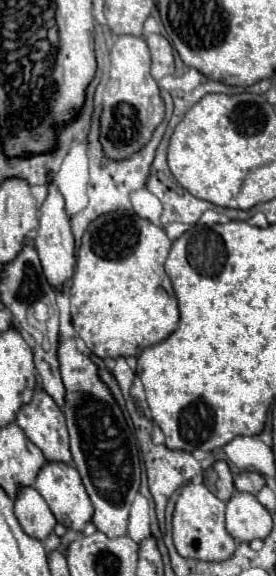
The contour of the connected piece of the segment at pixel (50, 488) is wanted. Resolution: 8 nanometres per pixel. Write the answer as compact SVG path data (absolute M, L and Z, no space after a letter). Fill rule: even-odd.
M46 461L42 465L42 469L38 471L38 477L36 477L36 483L34 483L34 489L44 497L44 501L48 503L48 507L52 509L54 517L66 525L68 529L74 529L74 531L82 531L84 525L92 519L92 503L90 503L90 497L82 485L82 479L80 479L80 473L66 465L66 463L60 463L60 461Z

